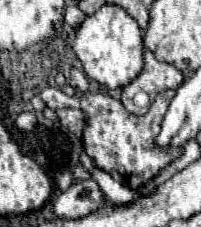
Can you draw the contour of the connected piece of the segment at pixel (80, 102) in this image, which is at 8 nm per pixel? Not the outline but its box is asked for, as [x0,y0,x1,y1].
[39,87,183,189]

